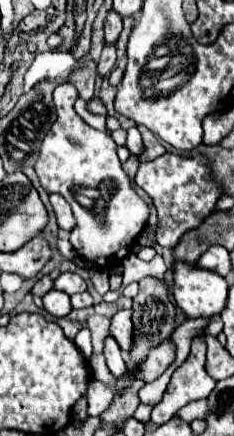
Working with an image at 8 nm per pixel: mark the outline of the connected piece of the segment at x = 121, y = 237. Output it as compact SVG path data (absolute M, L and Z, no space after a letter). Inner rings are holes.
M63 82L55 88L53 102L55 102L55 108L57 108L57 122L43 140L41 154L39 154L39 160L35 164L35 170L37 170L39 182L45 188L45 192L47 194L53 194L53 192L61 194L73 208L77 224L71 230L69 242L73 244L77 254L83 260L87 260L87 262L91 262L99 268L113 268L131 252L135 240L139 238L139 234L147 226L151 210L149 210L149 204L135 192L131 178L123 172L121 162L117 158L117 144L111 140L111 136L107 132L91 128L89 124L85 124L77 116L75 108L73 108L73 102L77 98L79 98L77 88L71 82ZM107 180L111 180L111 186L105 186Z

